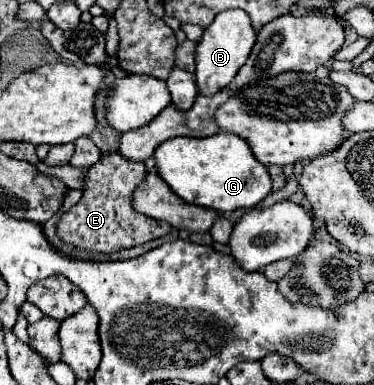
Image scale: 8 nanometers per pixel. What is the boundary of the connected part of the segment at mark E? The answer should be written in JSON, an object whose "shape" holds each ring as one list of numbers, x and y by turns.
{"shape":[[105,153,101,155,101,159,89,167,87,175,85,175,85,187,83,187,83,197,81,201,69,211,61,215,61,221,57,225,57,235,63,243,69,243,73,247,79,249,87,249,87,251,97,251,97,253,115,253,121,249,129,249,141,243,147,243,151,239,163,237,171,231,171,225,165,221,157,221,151,219,139,211,135,211,133,207,133,193,135,187,139,187,145,179,145,163,135,163,129,159,123,159,123,155,119,153]]}

